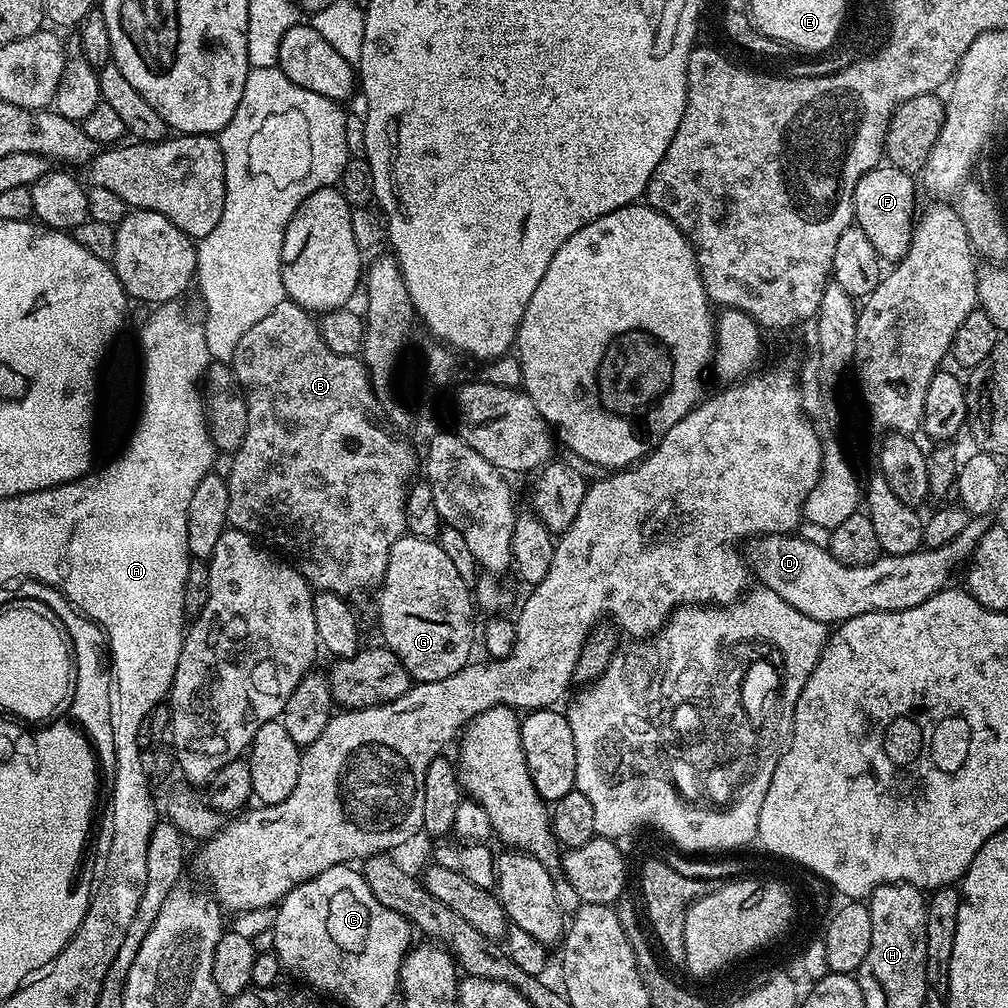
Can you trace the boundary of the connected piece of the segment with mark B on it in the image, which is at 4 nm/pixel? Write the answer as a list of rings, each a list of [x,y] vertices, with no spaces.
[[[285,298],[282,302],[278,302],[278,306],[274,306],[274,310],[270,310],[270,314],[266,314],[266,318],[262,318],[262,322],[250,326],[250,330],[242,334],[242,342],[238,342],[234,350],[230,367],[239,381],[244,400],[248,404],[248,417],[252,420],[252,428],[246,426],[244,441],[235,452],[233,469],[226,477],[229,488],[228,524],[256,538],[265,536],[266,539],[273,540],[282,551],[289,552],[293,556],[291,559],[295,567],[300,569],[300,573],[313,589],[333,592],[345,598],[352,598],[355,592],[360,592],[363,588],[375,589],[384,579],[392,544],[398,542],[398,538],[406,532],[404,511],[408,486],[413,479],[412,471],[416,468],[416,456],[412,453],[407,439],[402,438],[399,444],[392,444],[392,440],[388,440],[388,435],[384,436],[389,429],[386,427],[380,432],[380,429],[385,426],[383,423],[380,423],[377,428],[372,428],[372,423],[368,424],[368,414],[365,409],[360,409],[358,404],[364,392],[366,396],[366,385],[369,383],[363,359],[356,356],[339,356],[330,350],[323,340],[319,323],[314,319],[313,313]]]

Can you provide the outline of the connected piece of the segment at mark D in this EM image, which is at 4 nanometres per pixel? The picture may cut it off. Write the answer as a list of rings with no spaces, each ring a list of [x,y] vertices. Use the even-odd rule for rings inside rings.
[[[984,518],[969,519],[966,530],[954,538],[946,546],[937,548],[924,548],[918,552],[911,552],[905,556],[881,555],[873,564],[863,564],[862,566],[846,566],[834,558],[827,547],[815,544],[812,540],[803,540],[800,534],[773,534],[771,536],[761,536],[753,539],[746,548],[746,560],[763,587],[774,590],[782,602],[790,602],[794,610],[802,610],[810,618],[829,626],[839,625],[845,620],[854,618],[858,614],[867,612],[901,612],[907,608],[918,606],[926,602],[935,592],[940,592],[949,583],[952,571],[956,567],[963,565],[971,557],[977,542],[982,538],[982,534],[990,527],[989,521]]]

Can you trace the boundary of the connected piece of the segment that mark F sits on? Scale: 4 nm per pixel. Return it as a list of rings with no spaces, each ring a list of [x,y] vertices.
[[[877,166],[872,168],[866,174],[862,174],[862,178],[858,178],[858,186],[854,190],[854,198],[852,206],[854,209],[855,223],[864,231],[866,238],[870,238],[870,243],[874,246],[874,250],[880,256],[881,261],[895,262],[900,260],[906,254],[906,250],[912,241],[912,229],[914,227],[914,214],[912,211],[916,208],[916,188],[918,192],[918,184],[916,184],[911,175],[891,166]]]

